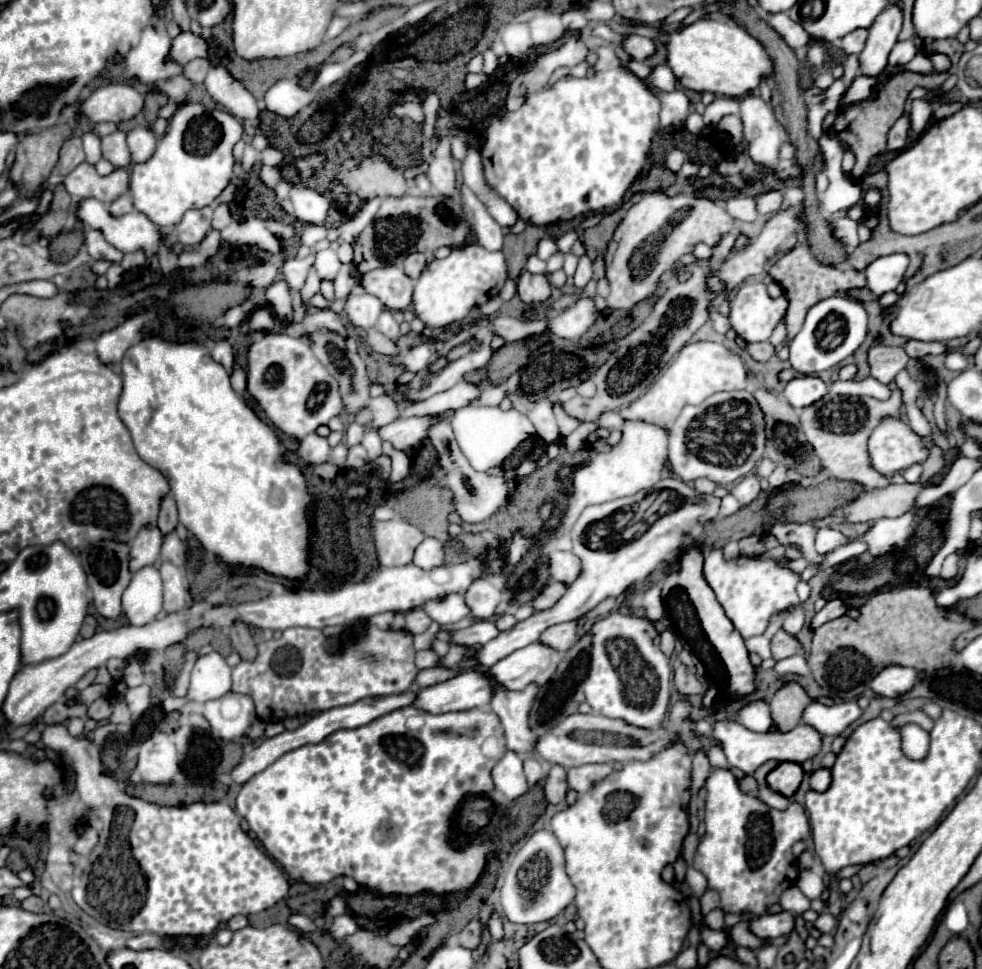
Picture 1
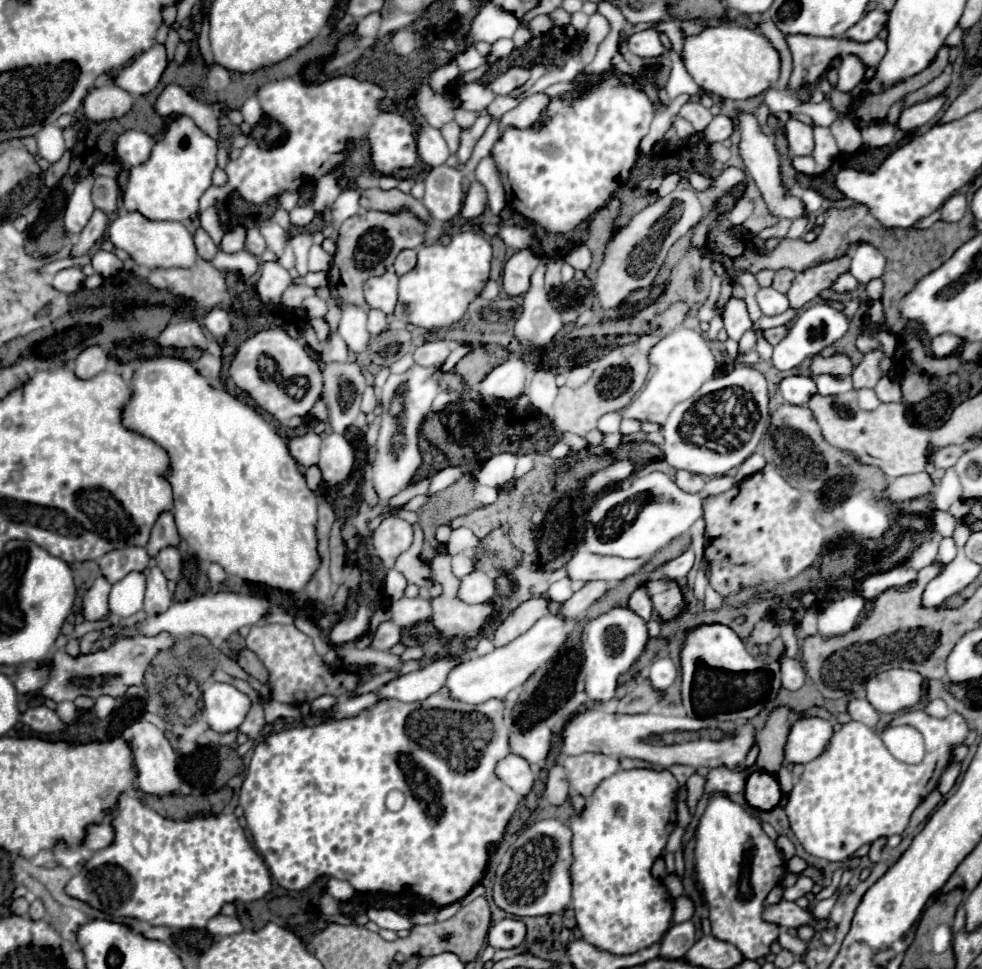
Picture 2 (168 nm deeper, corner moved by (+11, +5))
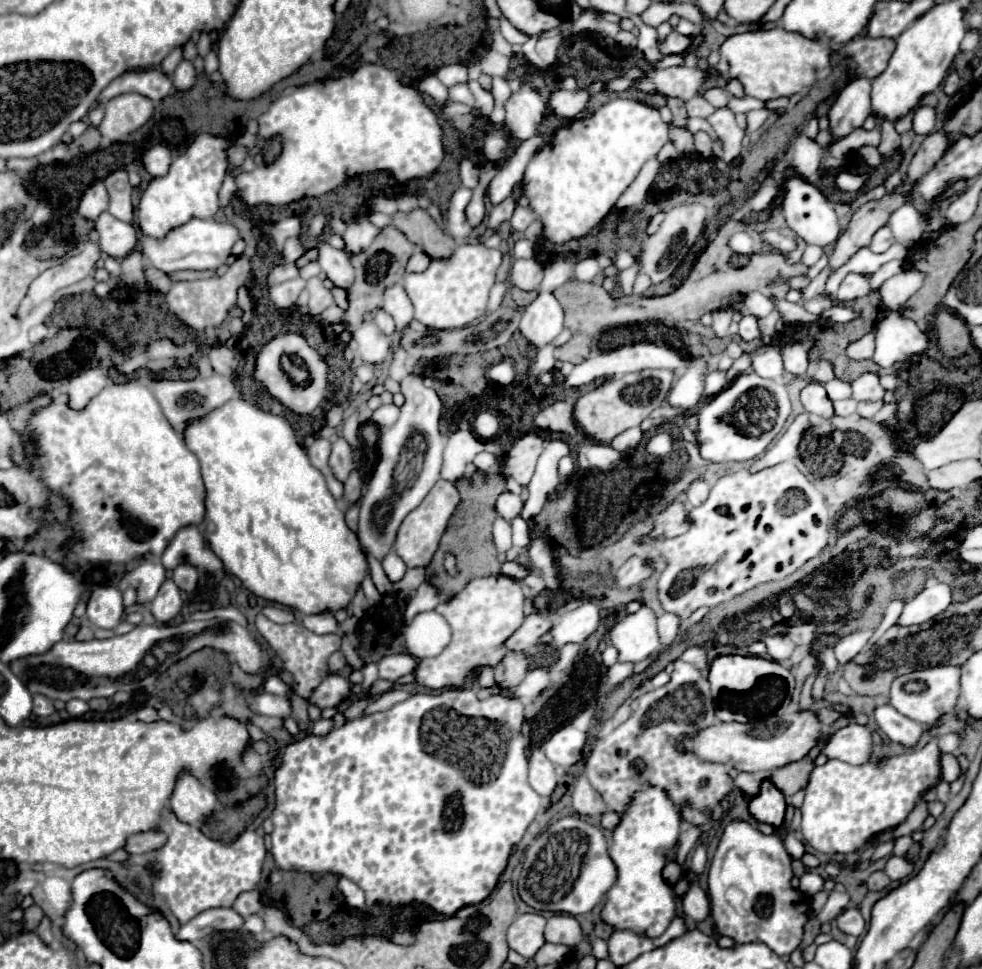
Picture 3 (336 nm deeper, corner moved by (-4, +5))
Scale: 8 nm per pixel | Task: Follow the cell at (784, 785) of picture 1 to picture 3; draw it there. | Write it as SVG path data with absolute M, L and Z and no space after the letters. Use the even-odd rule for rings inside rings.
M763 780L759 794L753 796L749 802L749 812L759 822L773 824L775 828L779 828L783 824L785 808L787 808L785 796L775 788L775 784L771 784L771 780Z

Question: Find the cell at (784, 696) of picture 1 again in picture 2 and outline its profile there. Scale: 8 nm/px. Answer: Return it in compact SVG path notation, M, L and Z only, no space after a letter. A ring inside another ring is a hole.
M788 708L772 710L766 726L758 732L758 760L756 768L772 776L778 776L780 766L784 764L784 746L792 724L798 720L798 714Z

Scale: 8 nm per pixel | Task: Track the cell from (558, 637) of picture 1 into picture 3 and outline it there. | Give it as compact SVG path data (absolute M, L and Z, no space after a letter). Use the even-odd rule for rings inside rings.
M633 556L615 572L615 586L617 588L637 586L641 580L649 578L649 574L651 574L651 564L647 560Z

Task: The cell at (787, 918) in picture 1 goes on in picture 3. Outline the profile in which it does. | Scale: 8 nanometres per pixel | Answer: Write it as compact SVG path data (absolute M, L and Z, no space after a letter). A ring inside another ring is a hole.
M855 908L843 910L843 912L835 918L835 922L837 922L837 928L839 928L841 932L851 934L851 936L859 936L859 934L865 930L865 920L861 918L859 910L855 910Z

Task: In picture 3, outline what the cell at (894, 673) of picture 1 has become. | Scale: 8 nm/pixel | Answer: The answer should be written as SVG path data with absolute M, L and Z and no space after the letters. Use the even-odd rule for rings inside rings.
M935 666L925 670L915 670L907 676L899 676L891 684L889 704L897 708L903 716L919 724L935 724L941 716L951 712L959 696L959 668L955 666Z

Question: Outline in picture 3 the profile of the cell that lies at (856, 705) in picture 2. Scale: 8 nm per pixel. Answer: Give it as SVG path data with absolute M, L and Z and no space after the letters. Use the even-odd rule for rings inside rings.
M891 704L877 706L873 712L873 718L877 722L877 728L885 732L893 742L899 742L905 746L915 746L919 742L921 724L899 714Z

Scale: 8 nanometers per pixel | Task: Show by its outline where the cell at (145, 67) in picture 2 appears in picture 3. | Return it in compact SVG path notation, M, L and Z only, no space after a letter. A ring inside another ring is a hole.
M151 68L151 70L131 70L125 72L123 76L115 78L99 96L99 102L107 102L119 94L127 92L137 92L141 96L147 96L151 100L163 100L169 96L173 90L173 80L161 70L161 68Z

